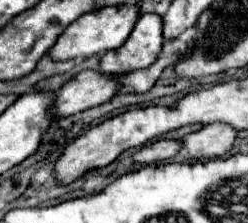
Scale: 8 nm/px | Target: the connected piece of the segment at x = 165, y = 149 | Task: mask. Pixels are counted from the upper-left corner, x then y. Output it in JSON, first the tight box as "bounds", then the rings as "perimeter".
{"bounds":[133,139,181,165],"perimeter":[[[159,139],[159,141],[153,141],[151,145],[139,149],[139,151],[133,155],[133,163],[137,163],[137,165],[163,163],[163,161],[175,157],[179,151],[181,151],[181,141]]]}

